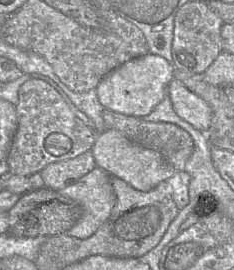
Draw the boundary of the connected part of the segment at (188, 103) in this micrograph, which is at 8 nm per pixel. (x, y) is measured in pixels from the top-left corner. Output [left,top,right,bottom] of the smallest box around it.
[168,79,212,133]

